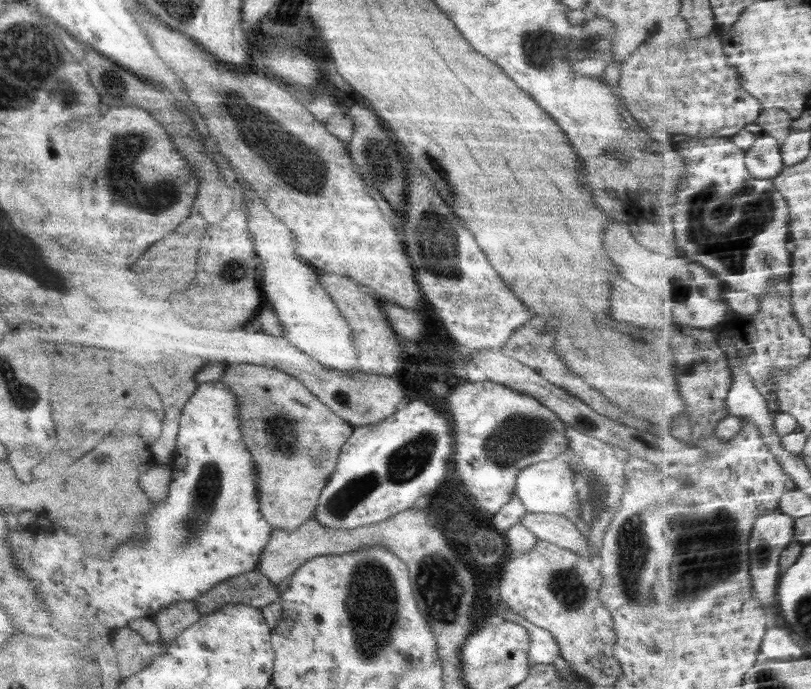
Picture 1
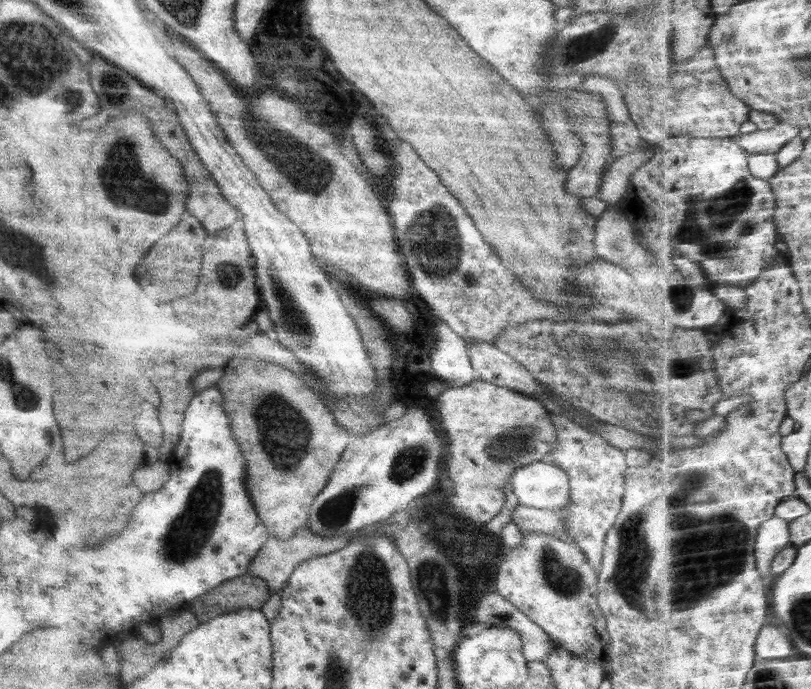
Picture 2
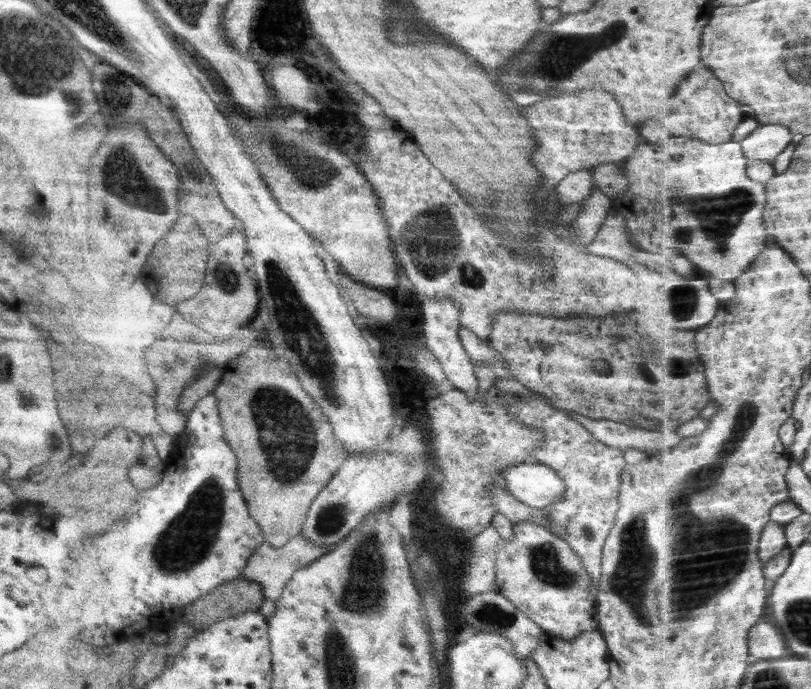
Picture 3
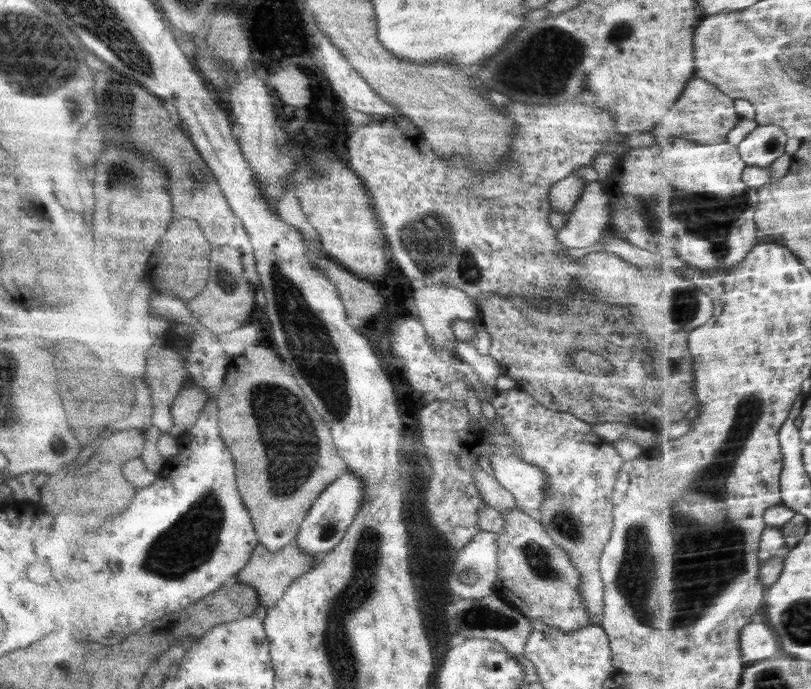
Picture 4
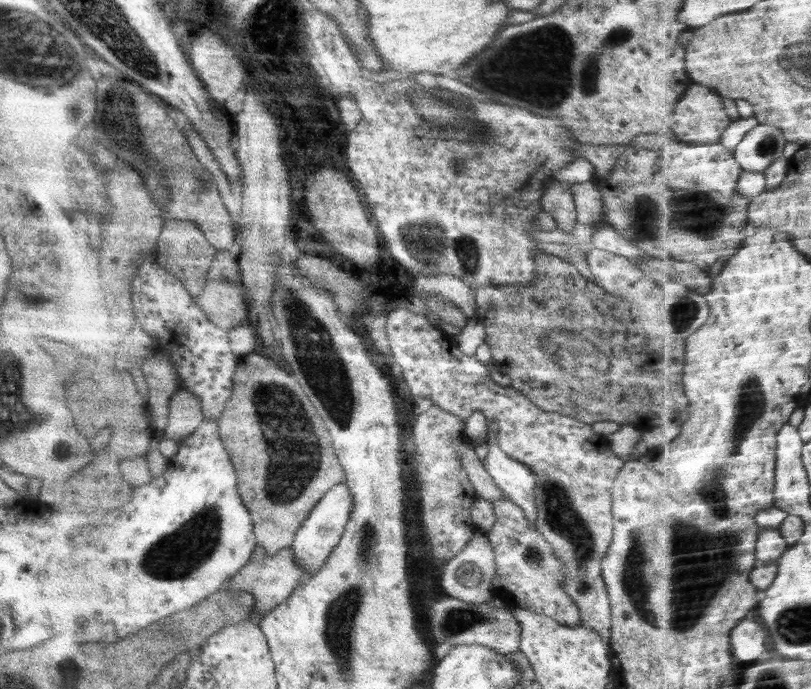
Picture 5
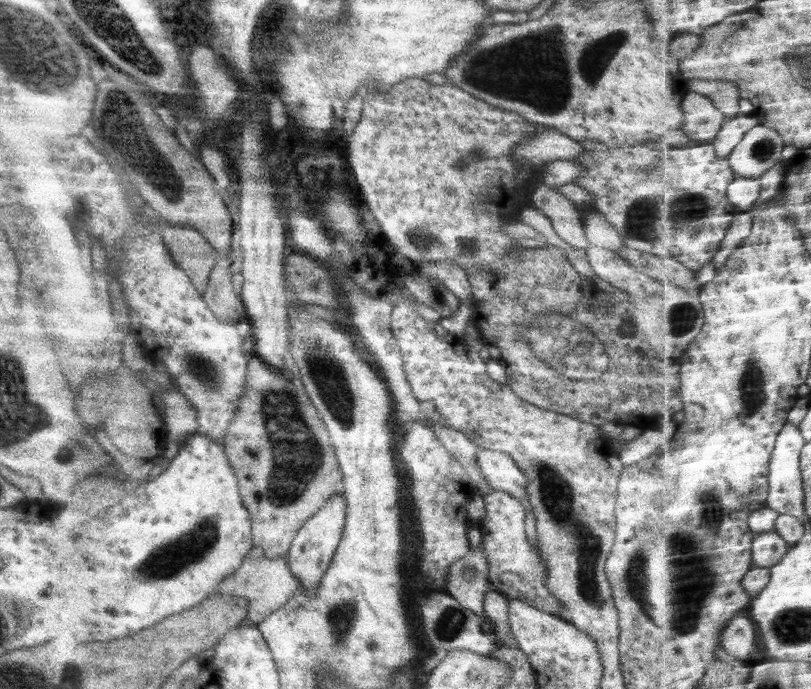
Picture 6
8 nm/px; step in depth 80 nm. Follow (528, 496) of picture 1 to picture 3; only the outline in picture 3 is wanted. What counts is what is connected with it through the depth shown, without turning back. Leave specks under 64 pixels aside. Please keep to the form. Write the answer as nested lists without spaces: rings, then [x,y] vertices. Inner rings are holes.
[[[533,461],[505,468],[500,479],[512,496],[537,510],[546,510],[549,504],[559,501],[566,490],[564,481],[554,470]]]

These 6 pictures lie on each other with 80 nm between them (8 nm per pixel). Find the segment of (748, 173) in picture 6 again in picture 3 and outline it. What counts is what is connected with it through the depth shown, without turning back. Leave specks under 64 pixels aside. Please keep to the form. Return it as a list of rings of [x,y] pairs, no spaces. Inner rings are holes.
[[[761,125],[741,143],[750,160],[775,161],[794,140],[794,133],[784,125]]]

